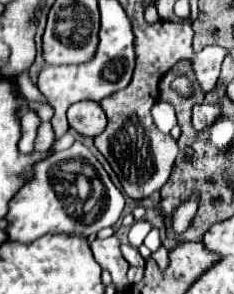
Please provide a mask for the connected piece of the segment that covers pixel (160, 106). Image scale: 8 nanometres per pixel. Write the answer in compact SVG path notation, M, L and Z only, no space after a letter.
M157 101L151 109L151 115L153 115L153 121L155 121L157 129L163 131L163 133L169 133L177 125L175 109L173 109L173 105L169 105L165 101Z

